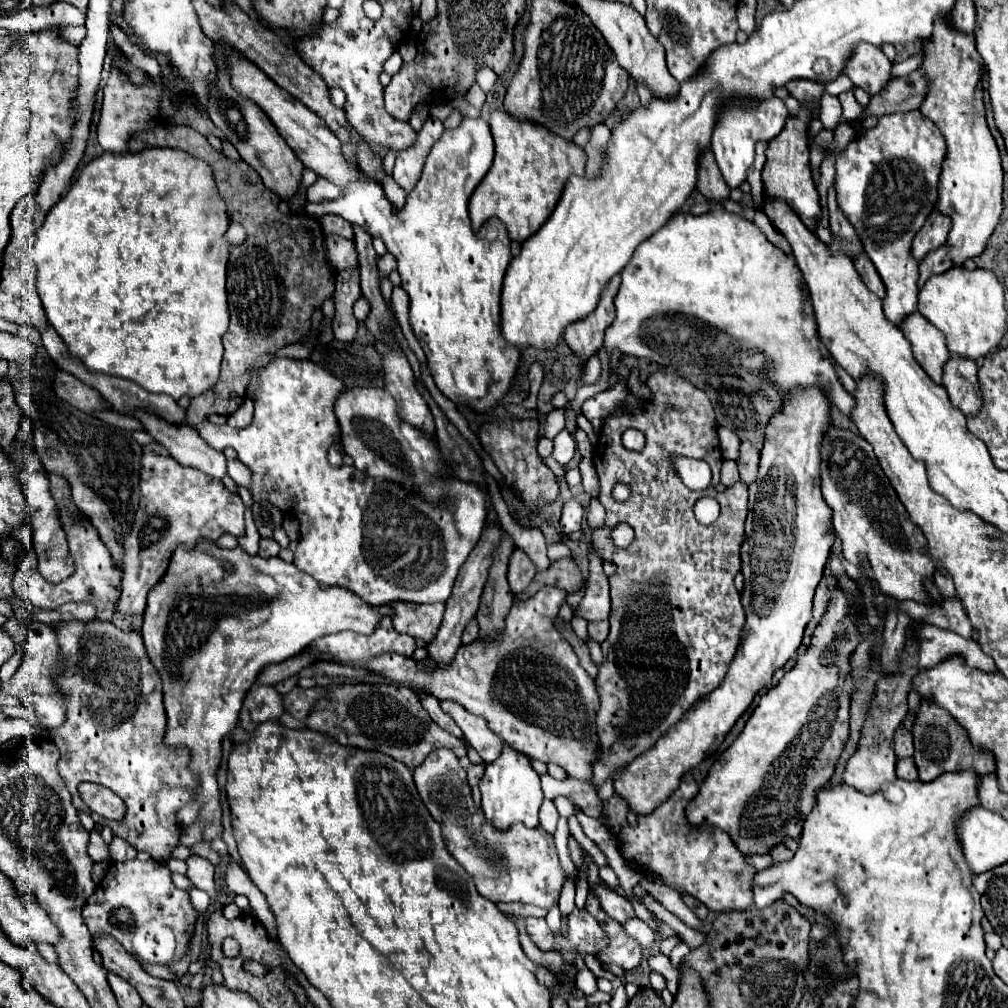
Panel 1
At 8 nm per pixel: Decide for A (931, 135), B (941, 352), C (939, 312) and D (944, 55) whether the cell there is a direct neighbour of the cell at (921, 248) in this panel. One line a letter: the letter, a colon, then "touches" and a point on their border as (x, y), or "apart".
A: touches (916, 234)
B: apart
C: apart
D: touches (950, 223)

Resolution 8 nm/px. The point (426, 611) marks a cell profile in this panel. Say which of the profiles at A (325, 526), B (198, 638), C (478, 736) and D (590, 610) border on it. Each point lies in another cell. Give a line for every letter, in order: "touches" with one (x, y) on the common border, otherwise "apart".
A: touches (416, 602)
B: touches (390, 609)
C: apart
D: apart

